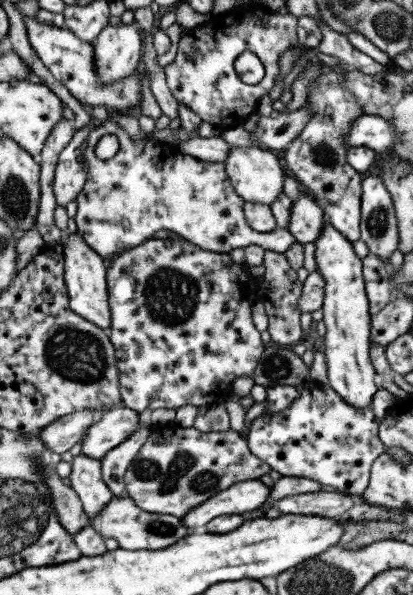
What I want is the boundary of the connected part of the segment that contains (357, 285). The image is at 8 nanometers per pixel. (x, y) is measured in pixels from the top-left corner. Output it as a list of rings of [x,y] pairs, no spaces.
[[[327,218],[312,242],[315,245],[316,271],[323,278],[321,310],[325,337],[322,344],[326,364],[327,386],[331,387],[348,405],[362,409],[371,404],[375,386],[375,369],[372,367],[368,350],[370,342],[370,318],[368,300],[364,291],[361,260],[352,250],[351,243],[329,224]]]

